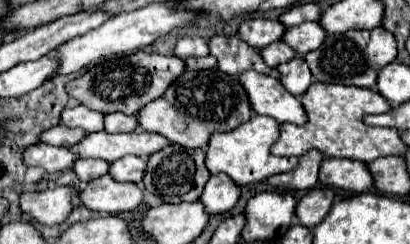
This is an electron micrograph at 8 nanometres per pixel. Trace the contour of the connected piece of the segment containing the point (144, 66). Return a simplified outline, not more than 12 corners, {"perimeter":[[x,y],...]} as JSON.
{"perimeter":[[156,52],[112,56],[66,88],[102,114],[138,114],[184,72]]}

